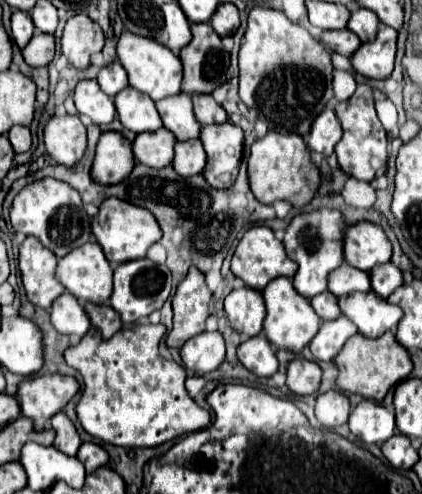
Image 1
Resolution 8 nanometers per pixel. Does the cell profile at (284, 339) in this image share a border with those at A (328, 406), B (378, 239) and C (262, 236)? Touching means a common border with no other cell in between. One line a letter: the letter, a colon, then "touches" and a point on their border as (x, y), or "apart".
A: apart
B: apart
C: touches (276, 278)

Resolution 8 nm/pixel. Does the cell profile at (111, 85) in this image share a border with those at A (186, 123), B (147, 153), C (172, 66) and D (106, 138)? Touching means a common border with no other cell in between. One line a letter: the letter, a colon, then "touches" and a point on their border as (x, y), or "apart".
A: apart
B: apart
C: touches (125, 70)
D: apart

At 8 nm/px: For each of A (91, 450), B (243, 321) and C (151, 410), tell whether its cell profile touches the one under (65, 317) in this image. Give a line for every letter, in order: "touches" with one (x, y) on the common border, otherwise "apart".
A: apart
B: apart
C: touches (85, 333)

